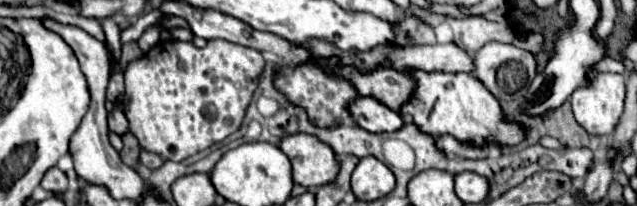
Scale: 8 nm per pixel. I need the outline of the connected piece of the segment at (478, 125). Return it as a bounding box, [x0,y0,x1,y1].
[401,71,525,145]

